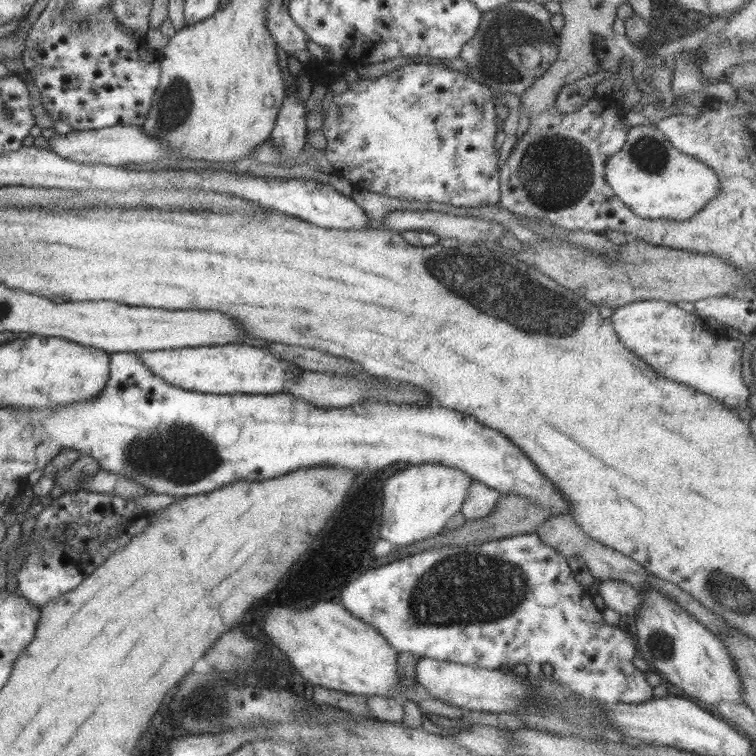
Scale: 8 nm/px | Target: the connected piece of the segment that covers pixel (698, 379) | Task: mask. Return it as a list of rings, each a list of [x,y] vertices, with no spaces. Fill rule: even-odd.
[[[665,301],[630,302],[617,309],[610,310],[608,315],[619,342],[631,350],[637,358],[648,364],[658,375],[671,379],[671,381],[678,384],[691,386],[695,391],[715,398],[720,404],[725,405],[727,409],[735,412],[747,426],[754,418],[755,414],[752,410],[748,410],[751,390],[743,384],[743,378],[741,377],[741,349],[743,348],[741,341],[730,339],[724,333],[716,334],[707,331],[705,319],[698,318],[693,313],[678,308],[675,303]]]

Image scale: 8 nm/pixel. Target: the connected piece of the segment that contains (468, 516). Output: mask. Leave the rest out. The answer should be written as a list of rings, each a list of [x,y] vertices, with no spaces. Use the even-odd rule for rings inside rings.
[[[473,480],[471,486],[469,486],[467,500],[461,504],[459,511],[467,521],[484,518],[495,508],[499,495],[497,489],[492,489],[481,484],[481,482]]]

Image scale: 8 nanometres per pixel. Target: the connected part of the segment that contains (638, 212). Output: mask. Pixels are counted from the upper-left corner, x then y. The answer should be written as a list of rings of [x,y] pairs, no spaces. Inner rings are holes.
[[[653,124],[631,126],[627,130],[621,148],[605,162],[603,176],[615,197],[635,216],[649,220],[687,220],[720,194],[715,171],[679,152]]]

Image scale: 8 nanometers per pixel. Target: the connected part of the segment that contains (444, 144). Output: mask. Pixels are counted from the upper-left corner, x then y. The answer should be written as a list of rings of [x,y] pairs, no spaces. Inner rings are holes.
[[[428,63],[404,64],[391,71],[383,73],[382,76],[369,80],[367,78],[351,82],[347,89],[332,96],[328,111],[325,113],[324,121],[321,123],[320,131],[324,134],[327,145],[321,149],[327,162],[331,164],[333,172],[338,176],[346,178],[353,190],[369,190],[393,198],[398,198],[402,204],[408,202],[443,202],[451,206],[490,206],[499,200],[499,170],[497,169],[498,152],[495,149],[495,133],[499,130],[495,124],[495,105],[491,101],[491,90],[489,87],[475,82],[461,71],[449,69],[442,65]]]

